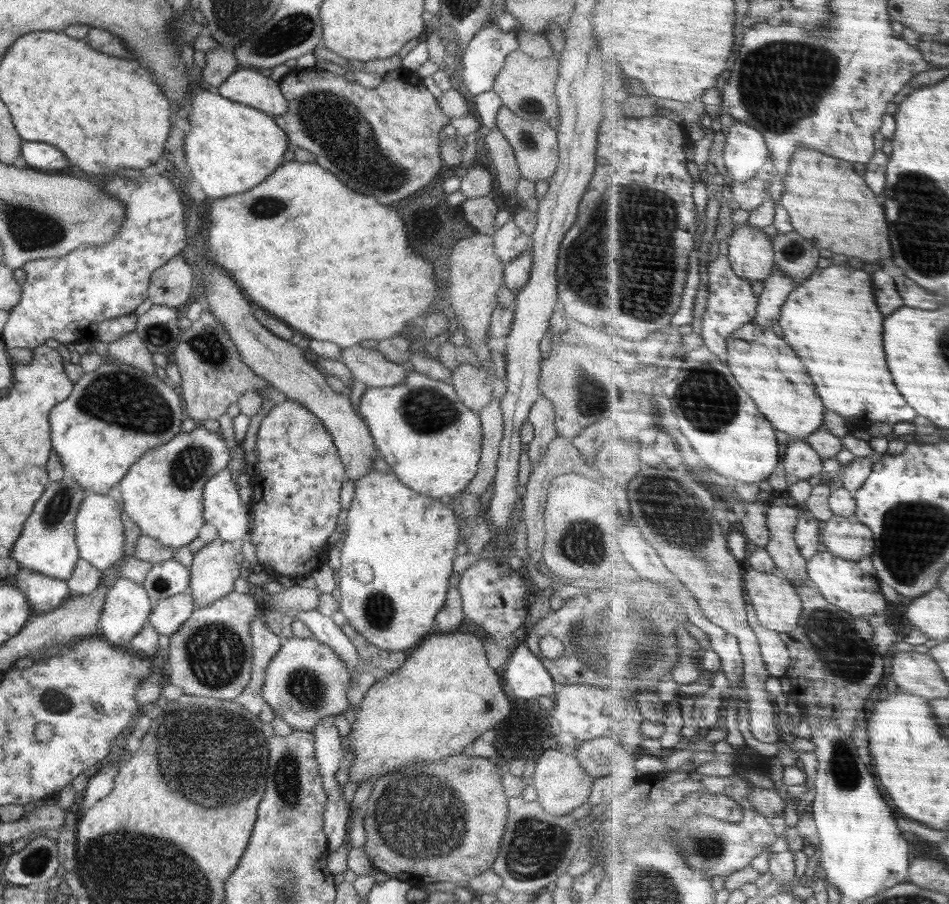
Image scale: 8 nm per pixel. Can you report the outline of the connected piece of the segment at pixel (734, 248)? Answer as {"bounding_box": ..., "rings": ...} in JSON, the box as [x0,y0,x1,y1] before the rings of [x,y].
{"bounding_box":[728,221,777,284],"rings":[[[748,221],[743,227],[738,227],[734,235],[728,239],[729,257],[734,270],[742,278],[765,284],[773,276],[777,266],[775,258],[774,237],[768,237],[763,228],[754,226]]]}

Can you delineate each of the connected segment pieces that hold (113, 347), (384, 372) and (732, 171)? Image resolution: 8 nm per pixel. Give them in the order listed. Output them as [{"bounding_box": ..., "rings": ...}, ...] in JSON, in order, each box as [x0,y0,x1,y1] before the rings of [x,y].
[{"bounding_box":[108,330,156,375],"rings":[[[134,330],[122,335],[117,341],[108,343],[109,354],[116,362],[139,368],[149,375],[156,375],[153,354],[146,348],[143,340]]]},{"bounding_box":[341,344,409,387],"rings":[[[370,344],[343,348],[341,361],[350,369],[359,387],[396,386],[409,371],[406,365],[388,361]]]},{"bounding_box":[724,121,772,182],"rings":[[[737,121],[726,132],[728,141],[724,150],[724,160],[728,168],[728,176],[731,176],[735,182],[749,181],[764,168],[764,164],[770,158],[770,153],[772,154],[766,135],[744,121]]]}]

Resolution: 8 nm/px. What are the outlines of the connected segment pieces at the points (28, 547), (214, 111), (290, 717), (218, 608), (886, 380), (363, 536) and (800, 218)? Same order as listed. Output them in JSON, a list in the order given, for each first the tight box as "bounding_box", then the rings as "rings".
[{"bounding_box":[10,472,85,581],"rings":[[[68,472],[62,481],[50,481],[50,486],[36,501],[34,510],[26,519],[22,532],[10,553],[10,558],[16,561],[21,569],[33,570],[61,581],[67,581],[72,576],[79,560],[74,521],[85,492]]]},{"bounding_box":[183,89,289,201],"rings":[[[205,89],[194,94],[192,98],[192,115],[189,116],[189,122],[190,133],[186,135],[183,145],[185,157],[190,168],[190,176],[200,182],[209,201],[252,190],[269,178],[284,161],[282,156],[288,149],[286,144],[289,142],[286,133],[277,122],[274,122],[273,116],[261,110],[232,102],[229,98]]]},{"bounding_box":[261,636,351,731],"rings":[[[293,636],[282,641],[279,652],[270,661],[261,696],[292,728],[313,731],[321,718],[345,713],[349,708],[346,693],[351,685],[351,674],[334,650],[316,638]]]},{"bounding_box":[168,591,258,701],"rings":[[[232,591],[210,603],[210,606],[195,607],[190,618],[169,639],[168,666],[170,666],[170,672],[168,676],[170,676],[170,684],[182,688],[184,694],[235,701],[246,690],[247,683],[251,679],[253,644],[250,629],[255,616],[258,616],[257,606],[253,593]]]},{"bounding_box":[780,266,918,431],"rings":[[[854,266],[820,268],[814,278],[798,285],[790,295],[780,320],[785,339],[810,366],[826,406],[840,412],[847,422],[856,420],[855,426],[865,431],[874,423],[898,424],[918,418],[918,412],[906,402],[890,372],[884,346],[886,318],[880,312],[872,284],[872,274]]]},{"bounding_box":[336,471,460,651],"rings":[[[370,471],[368,476],[362,476],[355,482],[354,499],[348,509],[346,518],[346,537],[343,538],[341,566],[337,573],[336,596],[340,601],[340,611],[348,618],[356,633],[362,634],[370,644],[374,644],[380,651],[408,650],[414,648],[422,639],[432,633],[432,624],[435,616],[444,606],[447,590],[449,589],[449,578],[453,574],[453,560],[455,558],[456,544],[458,544],[460,527],[450,504],[446,505],[440,499],[431,498],[408,489],[393,472]]]},{"bounding_box":[785,147,894,262],"rings":[[[806,147],[793,156],[791,166],[790,178],[785,182],[786,208],[792,214],[796,230],[814,240],[816,248],[830,248],[838,254],[858,256],[868,262],[894,256],[886,208],[878,202],[876,192],[856,172],[852,162]]]}]

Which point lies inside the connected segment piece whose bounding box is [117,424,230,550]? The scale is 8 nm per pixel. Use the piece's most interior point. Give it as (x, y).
(162, 492)

